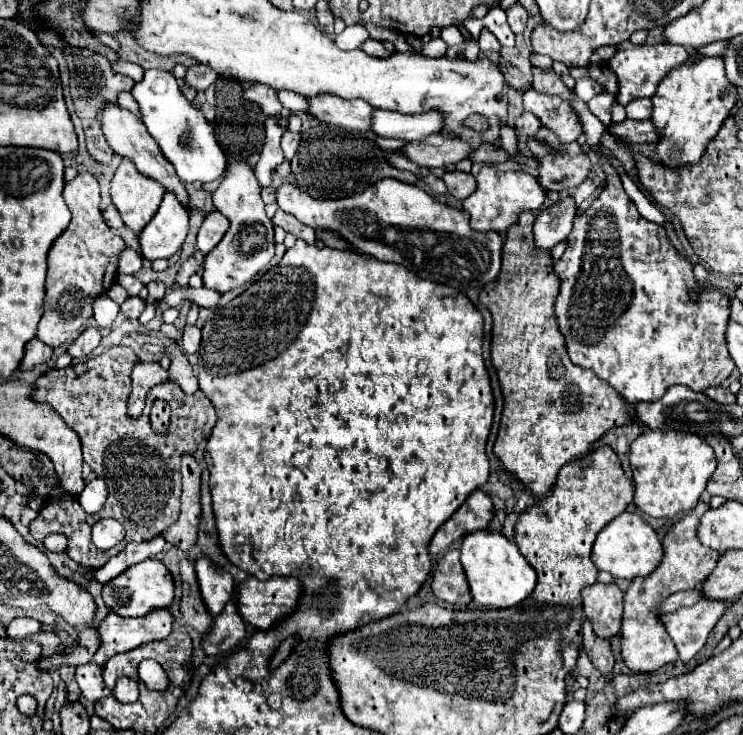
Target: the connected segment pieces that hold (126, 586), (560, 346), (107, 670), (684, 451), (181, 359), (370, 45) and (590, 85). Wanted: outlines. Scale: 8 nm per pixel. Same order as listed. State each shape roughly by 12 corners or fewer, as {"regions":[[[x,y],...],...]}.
{"regions":[[[148,558],[104,584],[120,616],[168,608],[174,580]],[[532,212],[480,302],[504,394],[494,454],[536,498],[630,424],[572,364]],[[116,656],[104,664],[104,680],[112,690],[120,676],[138,678],[134,666],[118,666]],[[700,436],[632,442],[634,504],[672,518],[698,504],[716,456]],[[178,346],[166,348],[172,358],[170,380],[176,380],[184,392],[198,390],[186,356]],[[366,40],[362,50],[376,58],[388,58],[395,51],[386,50],[378,40]],[[590,76],[576,80],[576,96],[588,102],[602,94],[602,88]]]}

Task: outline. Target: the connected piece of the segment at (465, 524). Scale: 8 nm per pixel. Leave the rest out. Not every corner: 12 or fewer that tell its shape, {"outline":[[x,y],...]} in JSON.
{"outline":[[482,490],[436,530],[436,558],[454,540],[488,528],[494,508]]}

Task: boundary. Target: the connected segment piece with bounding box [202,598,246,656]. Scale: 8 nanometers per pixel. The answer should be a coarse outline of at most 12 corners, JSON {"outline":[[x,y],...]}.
{"outline":[[236,600],[216,616],[202,640],[206,654],[232,650],[246,636]]}

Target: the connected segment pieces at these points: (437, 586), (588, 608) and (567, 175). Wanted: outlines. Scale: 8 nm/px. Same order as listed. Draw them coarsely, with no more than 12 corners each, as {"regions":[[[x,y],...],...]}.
{"regions":[[[450,548],[436,566],[436,598],[472,602],[460,552]],[[612,584],[582,590],[584,614],[602,638],[622,626],[624,592]],[[544,126],[526,146],[546,190],[568,190],[590,176],[578,142]]]}

